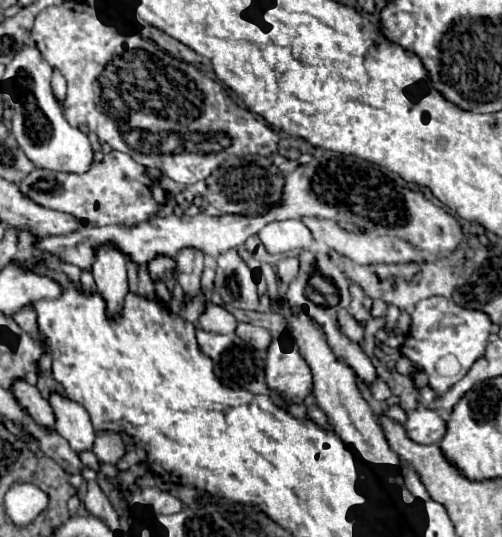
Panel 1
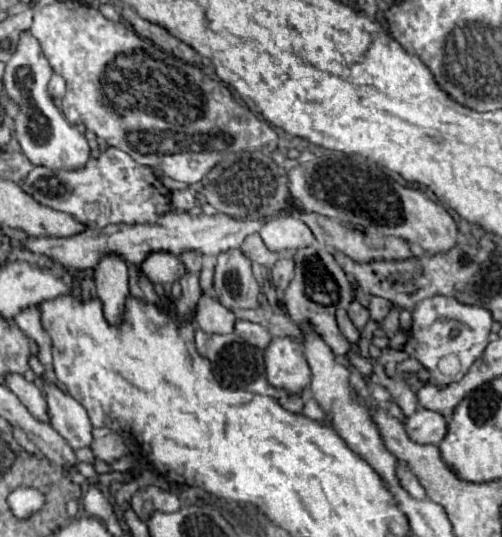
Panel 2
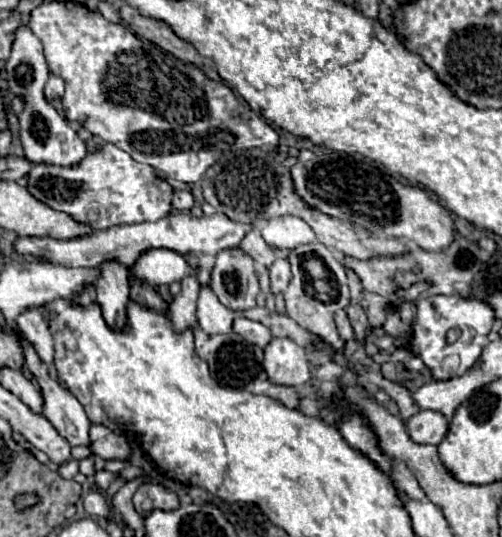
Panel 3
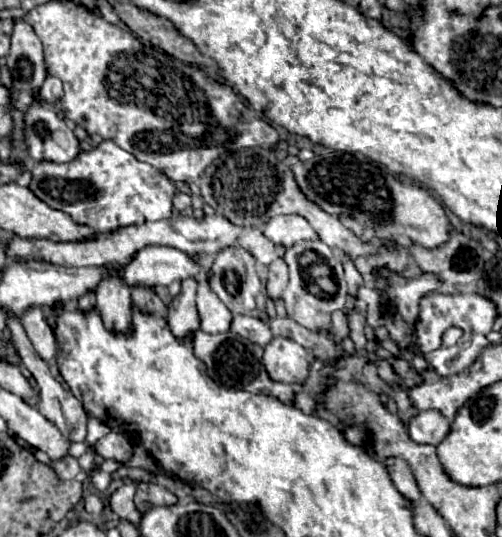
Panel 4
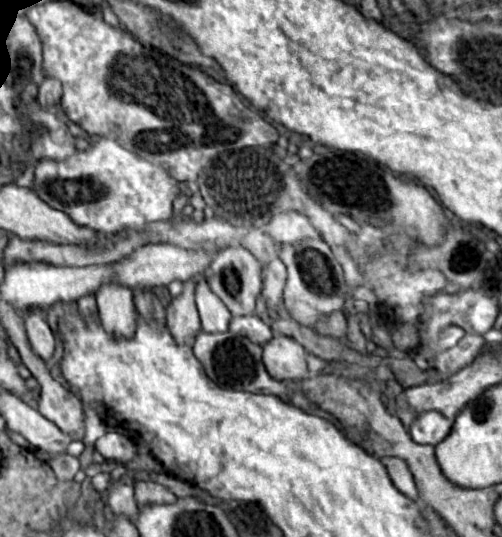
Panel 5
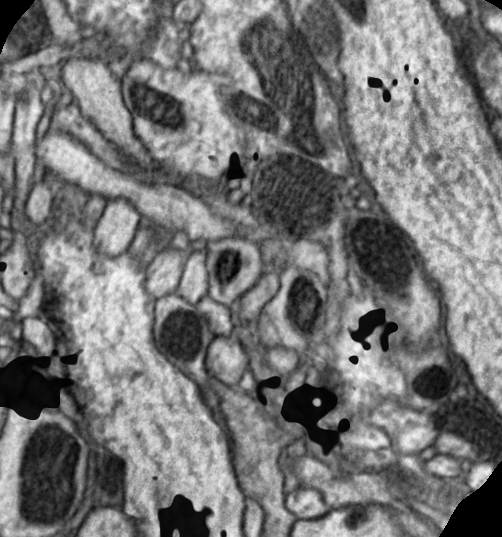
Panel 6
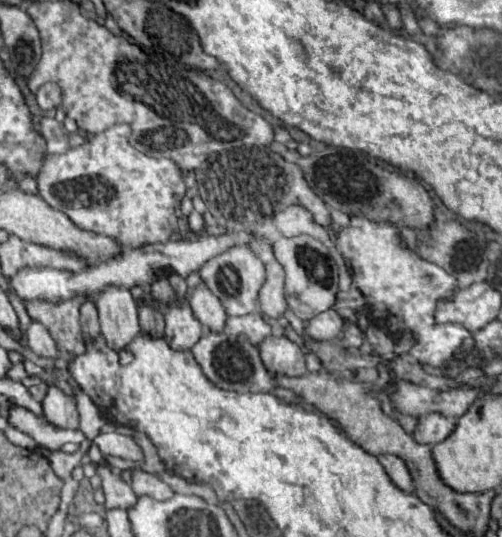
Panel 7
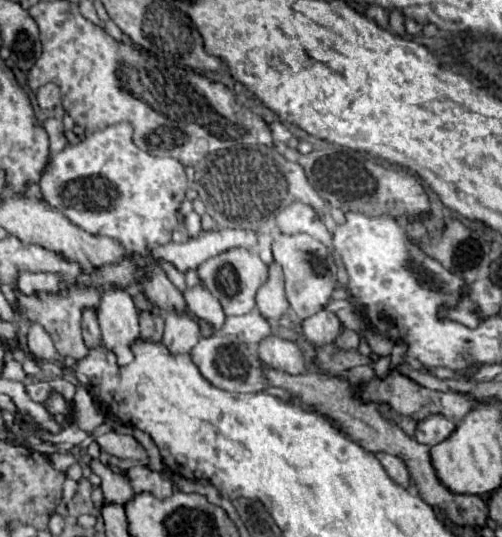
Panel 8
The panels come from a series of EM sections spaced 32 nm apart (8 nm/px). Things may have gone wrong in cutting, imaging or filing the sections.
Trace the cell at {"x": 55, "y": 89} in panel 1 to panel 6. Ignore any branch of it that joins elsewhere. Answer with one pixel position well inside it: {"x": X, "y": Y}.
{"x": 185, "y": 10}

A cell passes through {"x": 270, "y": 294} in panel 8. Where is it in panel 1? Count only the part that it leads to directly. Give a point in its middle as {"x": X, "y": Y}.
{"x": 286, "y": 269}

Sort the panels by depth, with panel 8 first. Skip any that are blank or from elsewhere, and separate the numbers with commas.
8, 7, 6, 5, 4, 3, 2, 1

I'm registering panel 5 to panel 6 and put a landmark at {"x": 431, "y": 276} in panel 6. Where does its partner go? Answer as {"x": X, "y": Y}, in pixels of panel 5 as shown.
{"x": 402, "y": 171}

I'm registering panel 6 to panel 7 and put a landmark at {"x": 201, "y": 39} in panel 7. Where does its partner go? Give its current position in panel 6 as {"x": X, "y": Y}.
{"x": 343, "y": 52}

